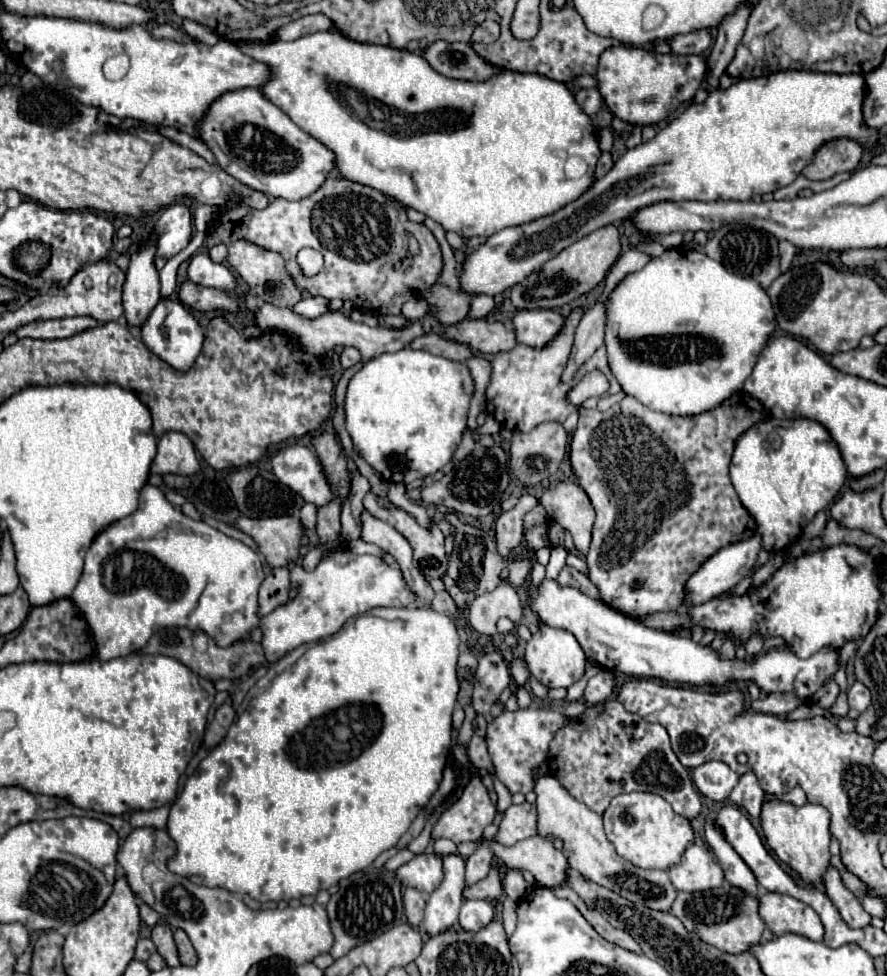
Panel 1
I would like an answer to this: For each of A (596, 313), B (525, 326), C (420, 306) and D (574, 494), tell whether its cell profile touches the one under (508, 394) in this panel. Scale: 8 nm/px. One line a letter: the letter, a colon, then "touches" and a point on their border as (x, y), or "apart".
A: touches (571, 351)
B: touches (545, 343)
C: apart
D: apart

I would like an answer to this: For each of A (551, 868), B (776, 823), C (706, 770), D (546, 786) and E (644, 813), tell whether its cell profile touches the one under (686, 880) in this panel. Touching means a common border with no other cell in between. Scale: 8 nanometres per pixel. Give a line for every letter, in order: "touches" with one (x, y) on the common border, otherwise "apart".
A: apart
B: apart
C: apart
D: touches (671, 881)
E: touches (682, 856)

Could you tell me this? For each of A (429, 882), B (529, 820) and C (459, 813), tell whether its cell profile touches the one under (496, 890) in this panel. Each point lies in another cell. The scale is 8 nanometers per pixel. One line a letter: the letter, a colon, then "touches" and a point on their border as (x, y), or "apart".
A: apart
B: apart
C: apart

